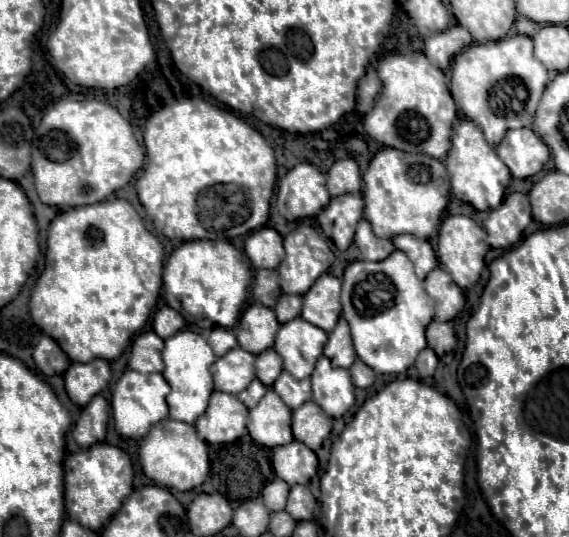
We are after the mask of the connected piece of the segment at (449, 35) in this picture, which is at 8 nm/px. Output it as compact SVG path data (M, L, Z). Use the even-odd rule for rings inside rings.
M456 24L444 32L438 32L430 38L426 38L424 54L432 64L446 70L450 66L450 60L468 44L472 44L470 32L466 28L462 28L460 24Z

